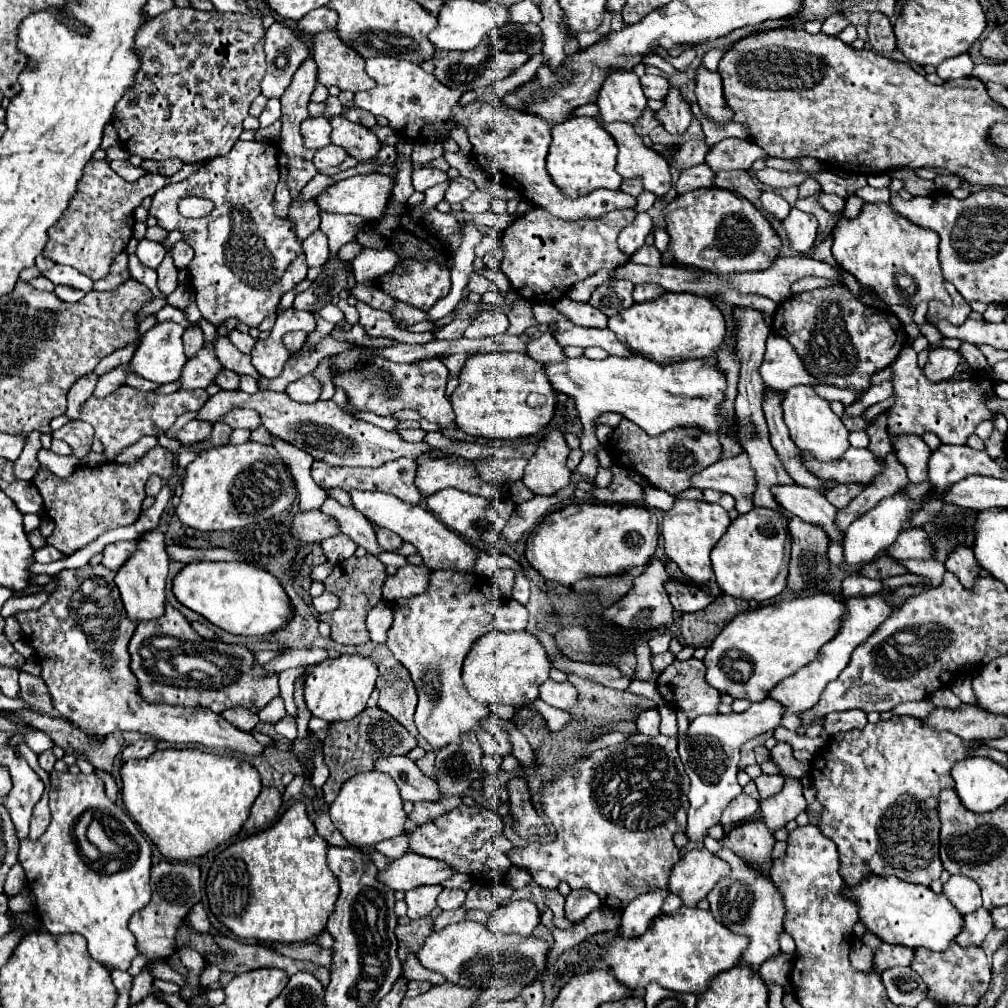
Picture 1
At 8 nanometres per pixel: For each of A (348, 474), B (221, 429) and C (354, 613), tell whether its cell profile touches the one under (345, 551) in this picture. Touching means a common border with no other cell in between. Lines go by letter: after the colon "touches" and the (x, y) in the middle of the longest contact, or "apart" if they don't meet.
A: apart
B: apart
C: touches (344, 559)

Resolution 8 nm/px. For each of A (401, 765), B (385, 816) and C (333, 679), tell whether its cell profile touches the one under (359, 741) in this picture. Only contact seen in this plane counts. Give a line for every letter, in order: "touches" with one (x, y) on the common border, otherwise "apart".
A: touches (388, 756)
B: touches (346, 781)
C: touches (348, 719)

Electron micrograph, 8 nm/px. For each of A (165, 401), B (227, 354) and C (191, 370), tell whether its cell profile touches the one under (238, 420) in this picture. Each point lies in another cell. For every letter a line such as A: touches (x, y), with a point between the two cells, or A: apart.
A: apart
B: apart
C: apart

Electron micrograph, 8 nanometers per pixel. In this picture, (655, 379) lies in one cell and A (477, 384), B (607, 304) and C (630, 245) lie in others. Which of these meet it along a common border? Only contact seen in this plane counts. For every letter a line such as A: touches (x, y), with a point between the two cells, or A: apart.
A: touches (549, 381)
B: apart
C: apart

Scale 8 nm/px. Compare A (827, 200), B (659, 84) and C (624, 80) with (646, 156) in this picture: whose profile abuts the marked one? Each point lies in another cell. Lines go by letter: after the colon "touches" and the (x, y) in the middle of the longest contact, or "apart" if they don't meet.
A: apart
B: apart
C: touches (620, 121)

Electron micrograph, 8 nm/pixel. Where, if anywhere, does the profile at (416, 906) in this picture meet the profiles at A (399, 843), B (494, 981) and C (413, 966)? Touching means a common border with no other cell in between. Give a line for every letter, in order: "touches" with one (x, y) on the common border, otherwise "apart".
A: apart
B: apart
C: apart

